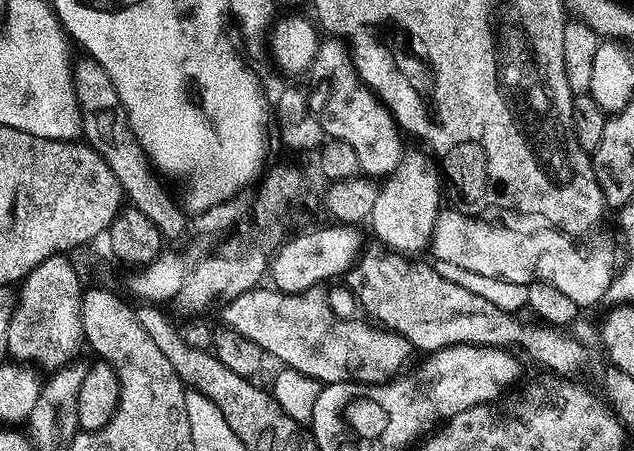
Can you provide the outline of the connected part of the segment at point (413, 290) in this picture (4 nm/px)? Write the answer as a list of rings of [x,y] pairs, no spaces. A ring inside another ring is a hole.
[[[379,242],[365,243],[358,259],[348,269],[346,280],[348,288],[356,295],[356,300],[373,316],[371,319],[377,325],[383,326],[389,332],[408,340],[413,349],[431,354],[443,348],[472,345],[474,347],[511,350],[513,353],[525,356],[532,364],[553,372],[553,377],[570,378],[588,360],[588,352],[572,336],[567,336],[567,331],[556,326],[549,326],[543,322],[523,324],[519,315],[502,310],[494,306],[494,302],[486,302],[486,298],[478,298],[478,294],[470,294],[458,282],[450,282],[450,278],[442,278],[435,267],[429,264],[410,264],[403,255],[395,254],[392,249],[385,248]]]

